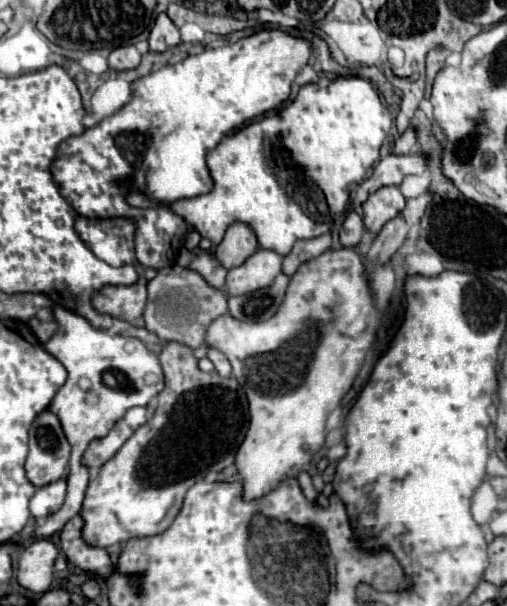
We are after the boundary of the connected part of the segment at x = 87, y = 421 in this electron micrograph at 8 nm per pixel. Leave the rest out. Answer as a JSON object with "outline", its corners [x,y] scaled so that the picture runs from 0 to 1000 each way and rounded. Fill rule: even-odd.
{"outline":[[[122,505],[107,508],[107,521],[114,531],[110,551],[87,568],[87,578],[110,587],[114,597],[134,614],[130,634],[110,647],[99,680],[114,686],[122,696],[126,716],[142,736],[138,772],[134,772],[134,815],[126,835],[79,861],[67,875],[71,888],[99,888],[107,878],[122,875],[126,865],[158,845],[166,812],[174,802],[174,772],[158,762],[166,743],[185,723],[201,723],[264,670],[292,670],[292,663],[320,647],[323,620],[312,591],[272,561],[237,551],[213,551],[209,545],[181,541],[170,525],[134,515]],[[158,624],[174,624],[181,630],[178,644],[162,644],[154,637]]]}

